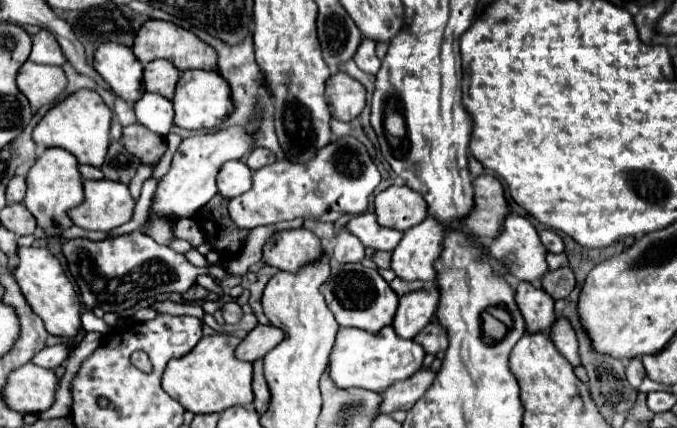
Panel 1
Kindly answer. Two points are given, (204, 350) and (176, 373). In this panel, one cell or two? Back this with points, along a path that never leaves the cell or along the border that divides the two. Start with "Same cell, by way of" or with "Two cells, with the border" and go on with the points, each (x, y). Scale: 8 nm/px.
Same cell, by way of (190, 359)

